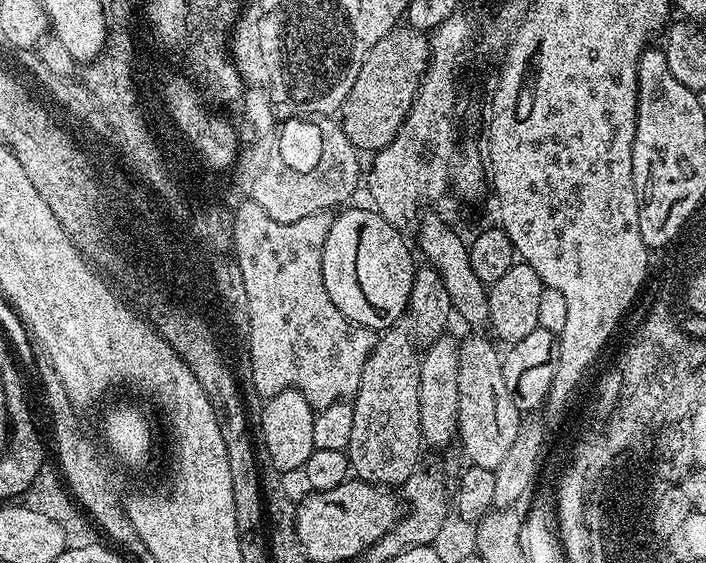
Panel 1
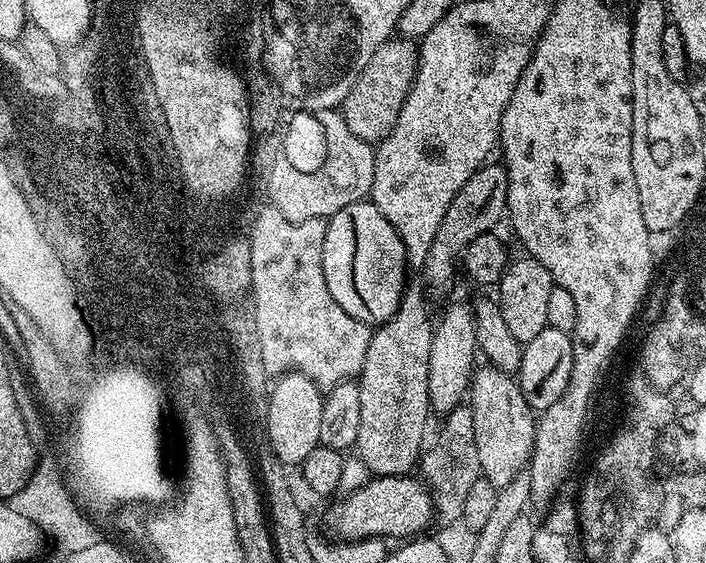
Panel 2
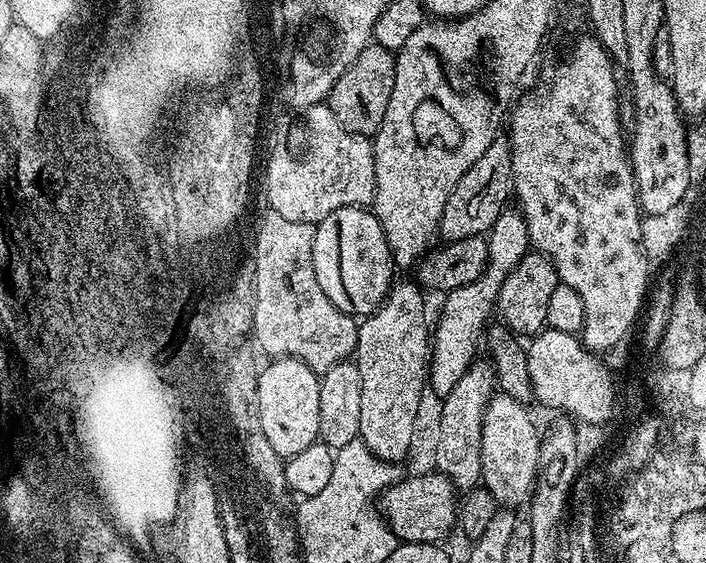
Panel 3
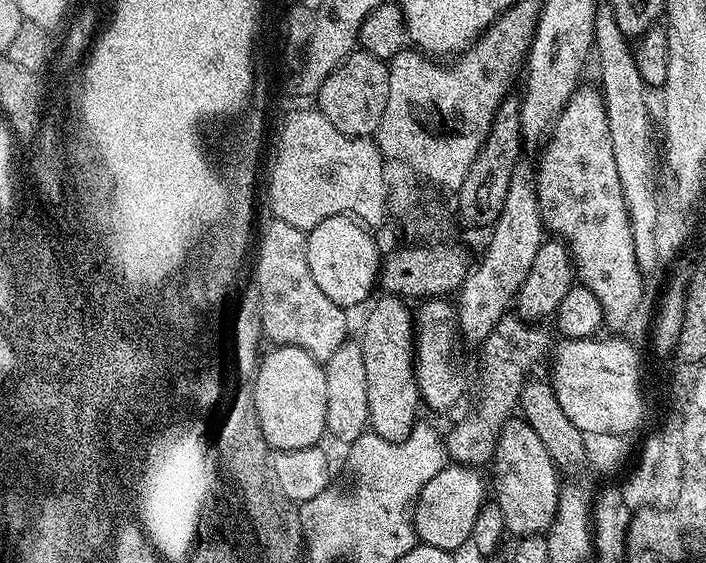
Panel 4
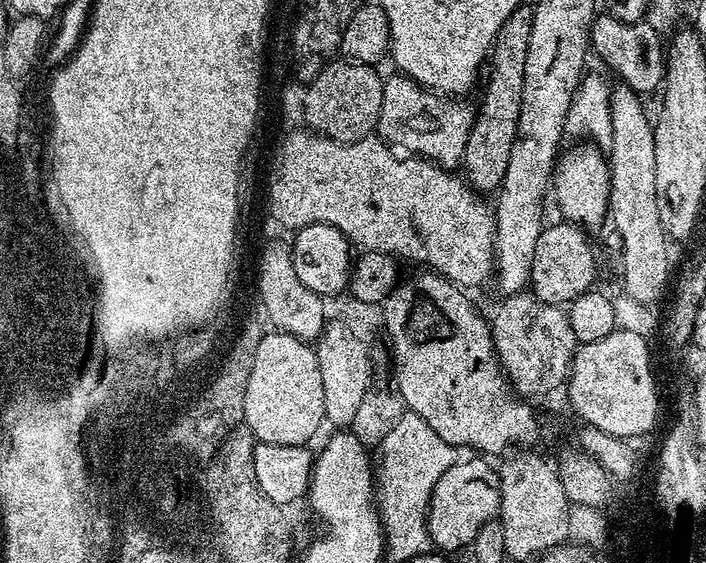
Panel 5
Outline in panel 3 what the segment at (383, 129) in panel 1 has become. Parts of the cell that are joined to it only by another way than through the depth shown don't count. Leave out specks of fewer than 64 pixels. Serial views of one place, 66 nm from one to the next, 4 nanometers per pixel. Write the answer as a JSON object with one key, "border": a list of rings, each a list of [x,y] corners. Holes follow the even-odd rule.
{"border":[[[371,43],[355,62],[350,70],[342,76],[334,86],[334,90],[326,101],[329,110],[338,118],[340,125],[348,132],[358,136],[371,137],[382,126],[386,106],[394,90],[396,74],[396,58],[391,51],[378,43]]]}

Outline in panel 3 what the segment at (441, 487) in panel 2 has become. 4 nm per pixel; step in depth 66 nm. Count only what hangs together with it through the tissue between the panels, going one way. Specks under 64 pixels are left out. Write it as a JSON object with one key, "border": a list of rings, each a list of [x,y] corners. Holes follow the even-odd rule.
{"border":[[[477,359],[462,374],[458,386],[443,397],[440,408],[440,437],[436,440],[436,460],[439,471],[452,479],[458,490],[471,490],[481,483],[482,470],[482,428],[484,412],[498,388],[496,369],[487,359]]]}

